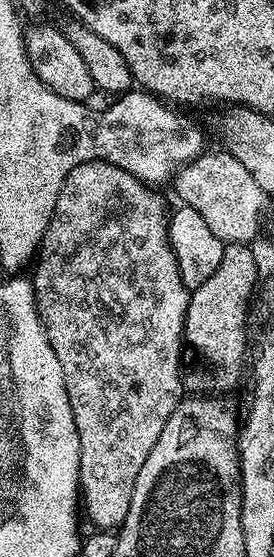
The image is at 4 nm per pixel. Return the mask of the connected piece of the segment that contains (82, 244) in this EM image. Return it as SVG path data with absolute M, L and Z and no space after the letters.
M108 162L77 164L77 168L73 168L73 172L65 176L65 184L61 184L61 192L57 196L53 216L49 220L43 242L37 251L37 261L33 266L37 312L45 328L45 336L49 344L53 344L53 352L57 352L57 361L61 363L61 373L65 375L65 392L69 392L69 408L73 408L73 420L77 424L81 504L85 509L86 521L88 518L95 525L92 527L99 532L115 532L122 526L129 512L129 500L133 500L133 484L137 484L137 472L141 472L149 452L153 452L153 444L157 444L161 432L165 429L165 420L169 420L173 408L181 401L179 375L185 345L183 325L189 291L181 280L181 272L177 268L177 256L173 256L171 242L167 238L169 214L166 209L163 211L163 198L159 193L158 189L146 186L135 176L129 176L125 168L117 168L117 164Z

